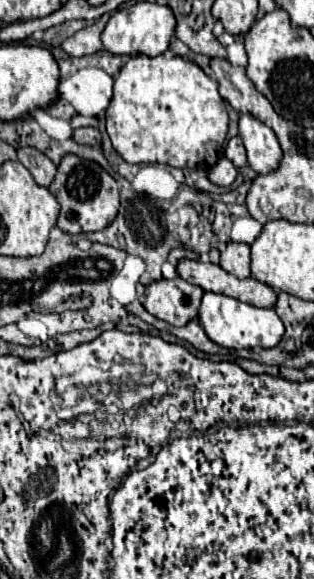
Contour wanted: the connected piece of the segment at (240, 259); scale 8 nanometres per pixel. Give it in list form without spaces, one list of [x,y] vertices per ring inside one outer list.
[[[229,242],[227,248],[221,252],[219,266],[237,278],[249,278],[251,276],[249,254],[251,254],[251,248],[247,244]]]

